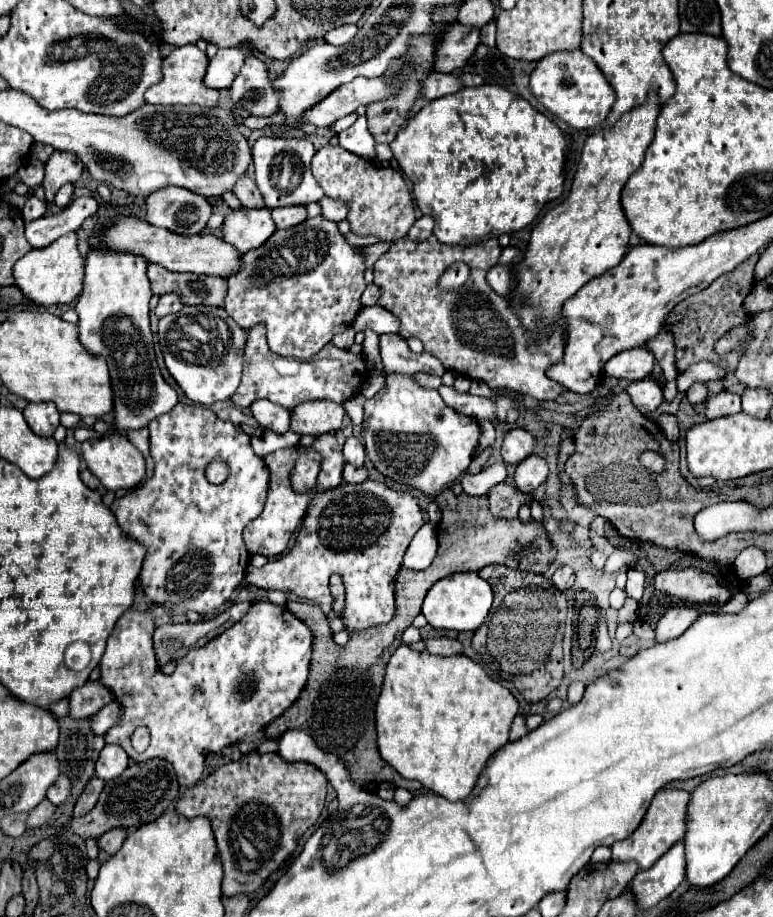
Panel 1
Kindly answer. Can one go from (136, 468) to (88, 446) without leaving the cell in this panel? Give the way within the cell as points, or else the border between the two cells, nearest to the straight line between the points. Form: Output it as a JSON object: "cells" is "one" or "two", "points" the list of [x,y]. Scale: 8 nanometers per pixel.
{"cells":"one","points":[[110,456],[91,454]]}

